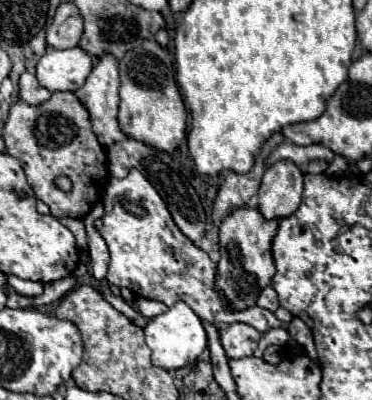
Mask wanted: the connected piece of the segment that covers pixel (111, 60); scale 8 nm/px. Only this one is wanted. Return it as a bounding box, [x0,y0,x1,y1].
[75,53,127,149]

